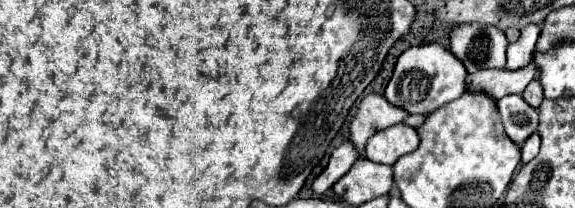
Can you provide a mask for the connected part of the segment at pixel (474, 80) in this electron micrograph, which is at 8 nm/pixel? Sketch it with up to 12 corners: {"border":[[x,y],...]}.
{"border":[[537,64],[521,70],[481,70],[467,76],[469,92],[493,100],[521,94]]}

